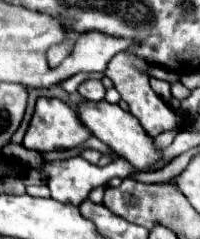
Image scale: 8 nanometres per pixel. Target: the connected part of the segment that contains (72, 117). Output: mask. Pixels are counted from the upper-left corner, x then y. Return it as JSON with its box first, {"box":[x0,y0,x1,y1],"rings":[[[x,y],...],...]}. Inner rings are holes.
{"box":[22,97,90,153],"rings":[[[40,97],[22,145],[40,153],[66,151],[82,145],[88,137],[90,131],[76,119],[76,113],[68,103]]]}

